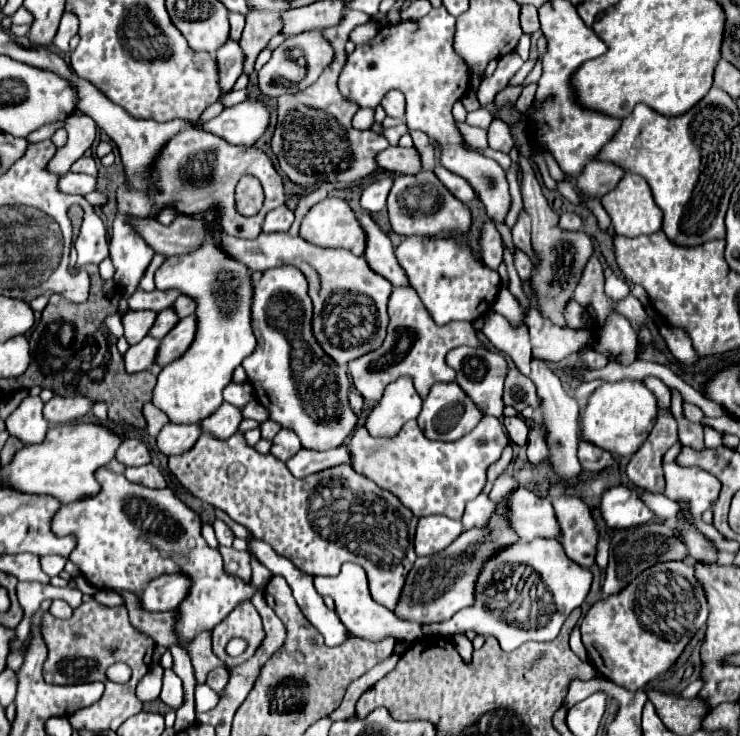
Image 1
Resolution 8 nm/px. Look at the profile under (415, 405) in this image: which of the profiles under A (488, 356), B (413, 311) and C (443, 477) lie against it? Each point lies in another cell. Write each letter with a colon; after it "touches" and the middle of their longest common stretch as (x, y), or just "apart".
A: apart
B: touches (397, 379)
C: touches (385, 436)

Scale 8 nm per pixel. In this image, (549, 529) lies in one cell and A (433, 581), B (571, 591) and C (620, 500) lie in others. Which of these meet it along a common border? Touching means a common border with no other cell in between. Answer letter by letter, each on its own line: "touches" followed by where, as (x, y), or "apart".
A: touches (508, 516)
B: touches (541, 537)
C: apart

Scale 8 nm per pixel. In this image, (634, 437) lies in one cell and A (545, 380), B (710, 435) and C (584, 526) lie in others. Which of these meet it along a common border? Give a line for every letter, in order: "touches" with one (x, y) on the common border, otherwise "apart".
A: touches (578, 422)
B: apart
C: apart

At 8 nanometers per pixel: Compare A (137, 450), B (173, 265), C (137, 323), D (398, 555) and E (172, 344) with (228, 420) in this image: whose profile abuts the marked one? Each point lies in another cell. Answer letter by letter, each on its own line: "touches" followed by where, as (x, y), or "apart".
A: apart
B: touches (212, 413)
C: apart
D: touches (217, 436)
E: apart

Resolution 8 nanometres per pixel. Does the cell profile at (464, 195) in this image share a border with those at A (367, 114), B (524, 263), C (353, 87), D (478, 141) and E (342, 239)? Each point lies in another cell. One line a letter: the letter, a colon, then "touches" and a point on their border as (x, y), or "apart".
A: apart
B: apart
C: touches (458, 175)
D: apart
E: apart

